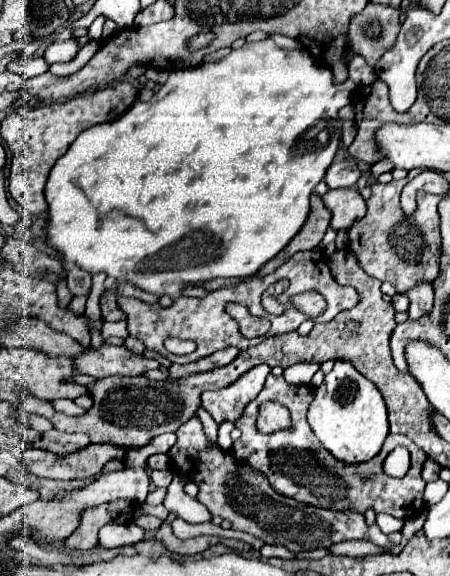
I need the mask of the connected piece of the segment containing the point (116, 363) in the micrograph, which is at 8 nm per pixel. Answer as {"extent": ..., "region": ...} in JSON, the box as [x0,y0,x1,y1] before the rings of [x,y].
{"extent":[74,344,160,378],"region":[[[102,344],[102,348],[98,350],[88,348],[88,352],[74,362],[74,366],[76,372],[90,374],[94,378],[140,376],[152,368],[160,368],[156,360],[136,356],[124,346],[108,346],[108,344]]]}

